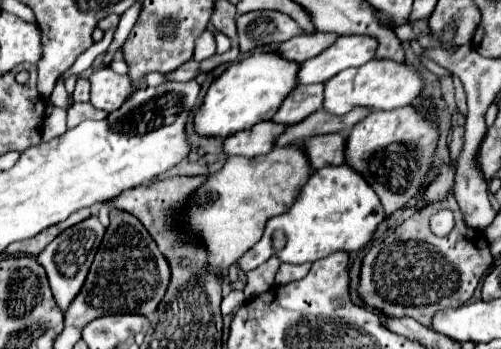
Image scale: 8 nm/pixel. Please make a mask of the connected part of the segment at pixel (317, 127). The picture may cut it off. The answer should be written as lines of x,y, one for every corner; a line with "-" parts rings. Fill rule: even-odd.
352,109
352,113
344,117
334,117
326,111
316,111
310,117
306,117
304,121
296,123
296,125
288,125
284,129
284,133
274,141
276,147
286,147
292,145
296,141
314,137
314,135
326,135
326,133
344,133
350,131
362,117
366,117
370,113
370,109

